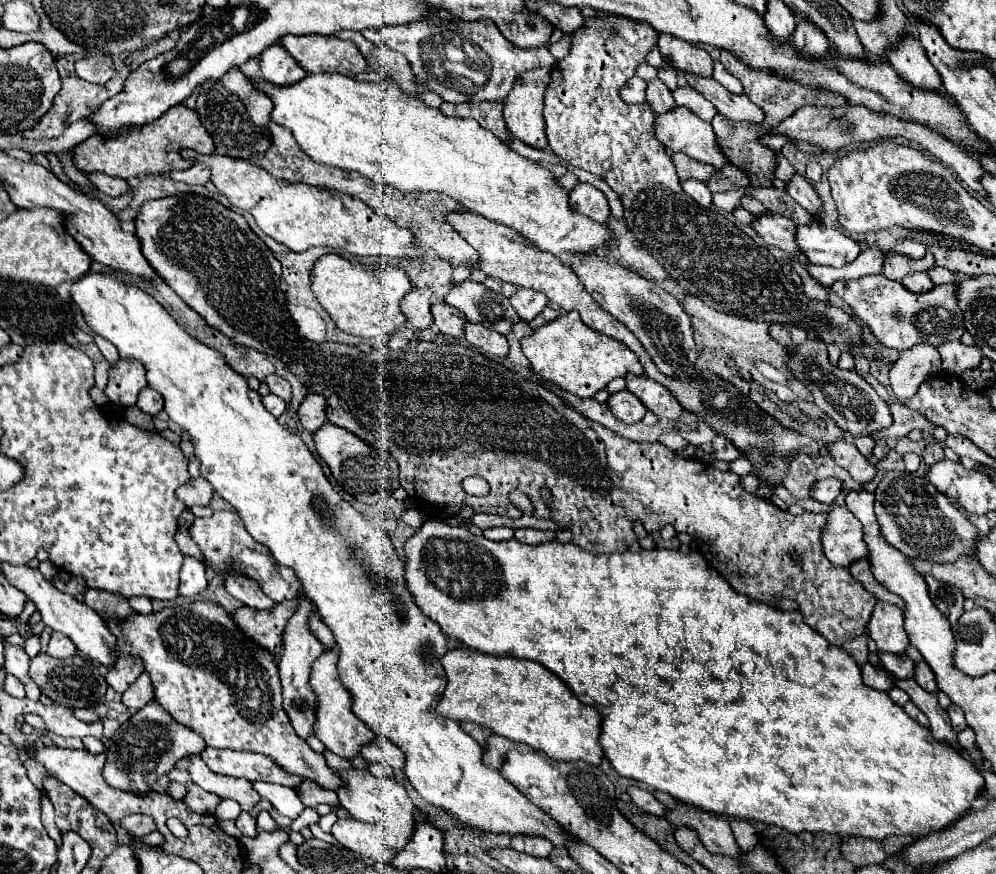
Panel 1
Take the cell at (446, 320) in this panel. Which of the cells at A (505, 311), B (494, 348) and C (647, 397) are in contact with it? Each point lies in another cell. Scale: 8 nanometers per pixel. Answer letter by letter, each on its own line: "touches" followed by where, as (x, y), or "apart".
A: touches (456, 309)
B: touches (464, 329)
C: apart

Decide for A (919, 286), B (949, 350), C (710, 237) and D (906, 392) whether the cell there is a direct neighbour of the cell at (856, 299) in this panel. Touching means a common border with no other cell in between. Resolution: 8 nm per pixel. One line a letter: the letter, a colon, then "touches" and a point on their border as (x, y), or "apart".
A: touches (912, 290)
B: touches (947, 341)
C: touches (861, 322)
D: touches (918, 345)

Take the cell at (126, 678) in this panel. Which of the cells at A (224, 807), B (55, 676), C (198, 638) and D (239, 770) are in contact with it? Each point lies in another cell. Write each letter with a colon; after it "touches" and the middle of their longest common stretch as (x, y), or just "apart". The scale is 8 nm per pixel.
A: apart
B: touches (105, 679)
C: touches (135, 656)
D: apart

